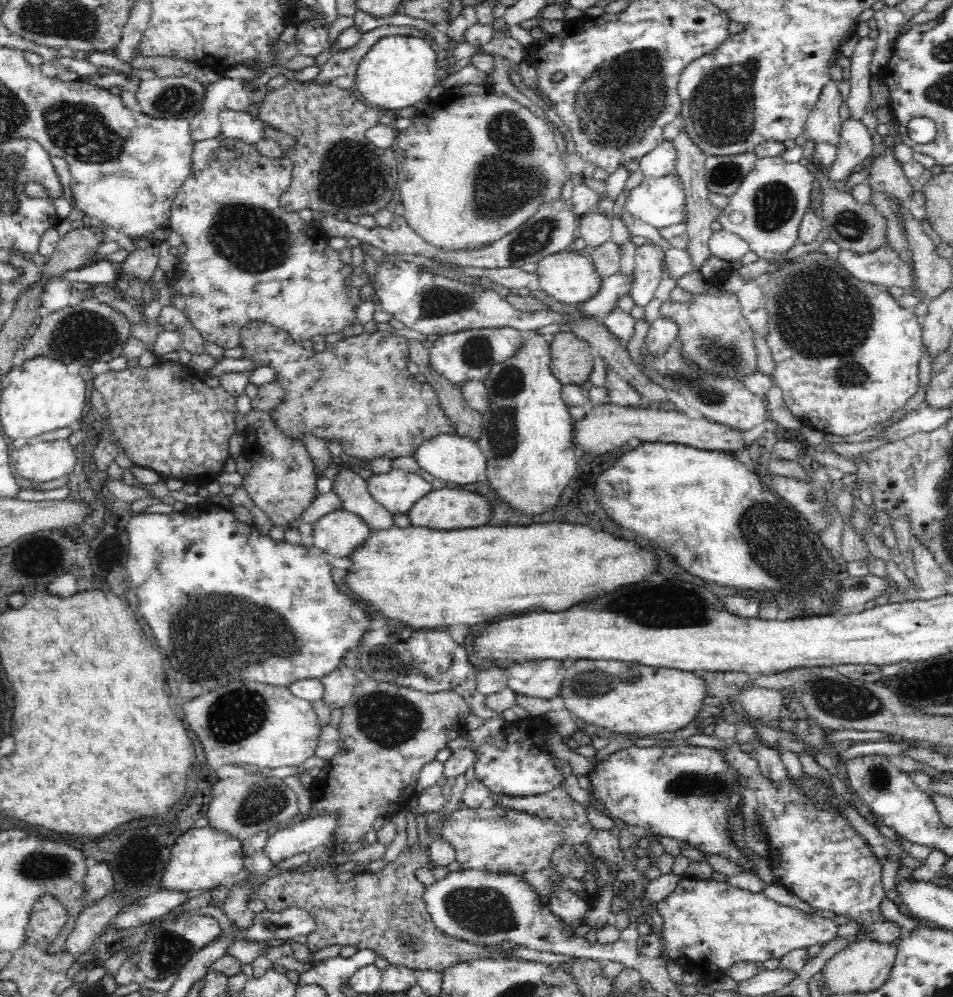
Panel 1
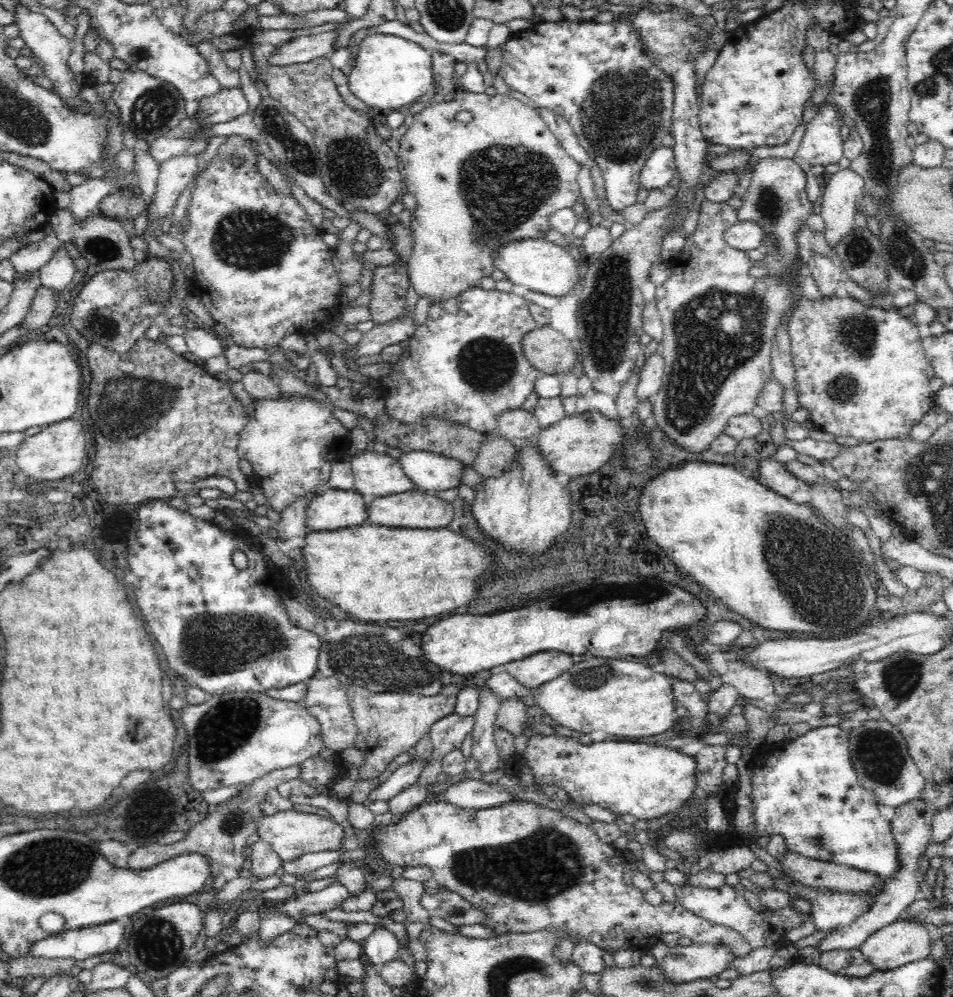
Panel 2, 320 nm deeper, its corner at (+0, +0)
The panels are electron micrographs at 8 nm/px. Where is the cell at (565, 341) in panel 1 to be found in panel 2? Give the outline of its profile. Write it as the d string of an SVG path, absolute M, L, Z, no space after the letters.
M543 325L530 330L524 335L521 342L523 353L527 361L538 371L546 373L546 375L568 374L572 370L574 363L580 362L580 351L574 353L574 342L570 342L562 333L555 330L550 325Z

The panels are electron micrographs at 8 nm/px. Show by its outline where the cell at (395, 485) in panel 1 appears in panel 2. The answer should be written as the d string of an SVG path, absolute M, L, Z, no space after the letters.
M363 451L350 459L355 477L354 490L363 496L367 505L375 498L416 489L404 474L399 460L386 453Z

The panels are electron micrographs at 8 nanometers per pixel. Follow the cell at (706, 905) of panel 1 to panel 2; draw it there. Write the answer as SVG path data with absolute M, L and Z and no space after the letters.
M726 883L716 889L697 888L690 885L676 888L676 901L680 902L680 905L684 906L686 910L690 910L707 922L736 930L752 949L774 944L782 945L783 942L786 942L786 933L790 932L792 928L798 928L805 919L805 914L796 912L791 906L778 911L768 911L767 909L760 912L754 911L750 908L746 898L740 892L736 892L733 886Z

